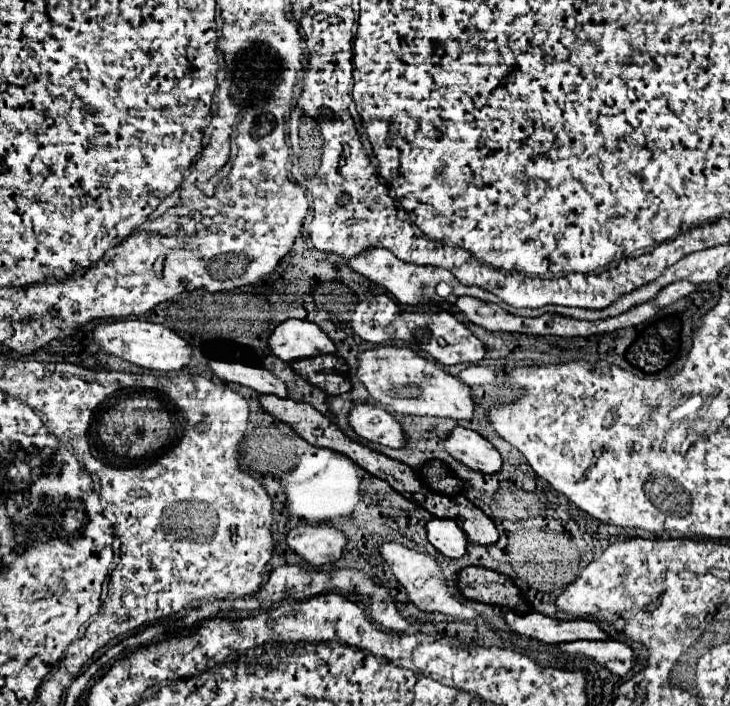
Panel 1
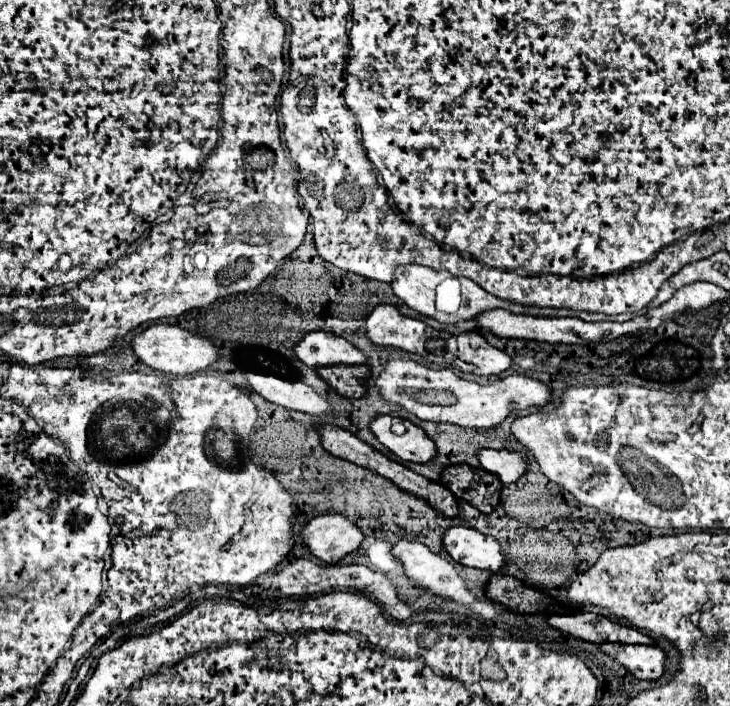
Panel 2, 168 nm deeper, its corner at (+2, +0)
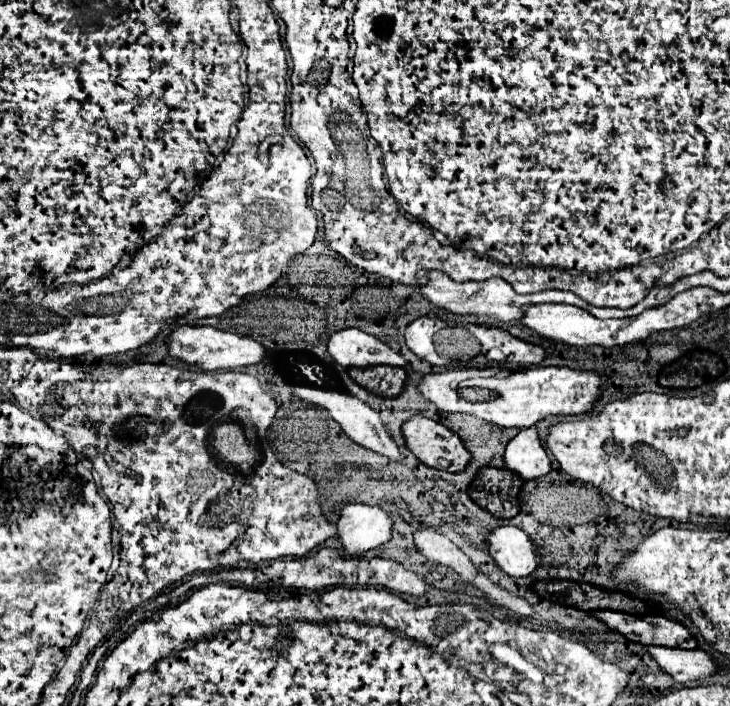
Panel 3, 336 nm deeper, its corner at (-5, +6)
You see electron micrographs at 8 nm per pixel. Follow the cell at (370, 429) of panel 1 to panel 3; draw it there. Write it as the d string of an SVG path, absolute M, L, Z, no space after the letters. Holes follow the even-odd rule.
M420 414L402 424L402 436L406 448L430 468L460 472L470 460L462 440L452 430Z

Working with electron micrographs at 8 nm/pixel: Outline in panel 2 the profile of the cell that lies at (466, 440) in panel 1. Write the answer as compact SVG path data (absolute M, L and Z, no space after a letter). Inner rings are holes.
M481 450L479 452L481 466L499 476L503 484L517 482L527 472L527 454L517 450Z

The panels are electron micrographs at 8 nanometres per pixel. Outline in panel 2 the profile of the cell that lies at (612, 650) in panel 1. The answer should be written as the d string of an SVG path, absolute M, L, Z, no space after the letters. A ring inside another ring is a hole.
M601 644L601 650L619 660L639 680L659 680L665 672L667 654L657 646Z

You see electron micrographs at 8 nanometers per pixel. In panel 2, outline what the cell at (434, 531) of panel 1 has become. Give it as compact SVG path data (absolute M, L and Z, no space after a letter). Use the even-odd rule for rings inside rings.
M449 528L445 532L443 544L451 558L463 566L481 568L489 572L505 568L505 556L501 554L499 542L489 534L477 532L475 528Z

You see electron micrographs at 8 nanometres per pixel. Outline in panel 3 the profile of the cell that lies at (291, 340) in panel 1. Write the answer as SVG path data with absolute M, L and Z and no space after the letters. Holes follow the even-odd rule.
M346 328L338 330L328 338L328 354L332 360L344 368L368 368L378 364L388 366L404 366L404 358L388 348L378 338L358 330L358 328Z

